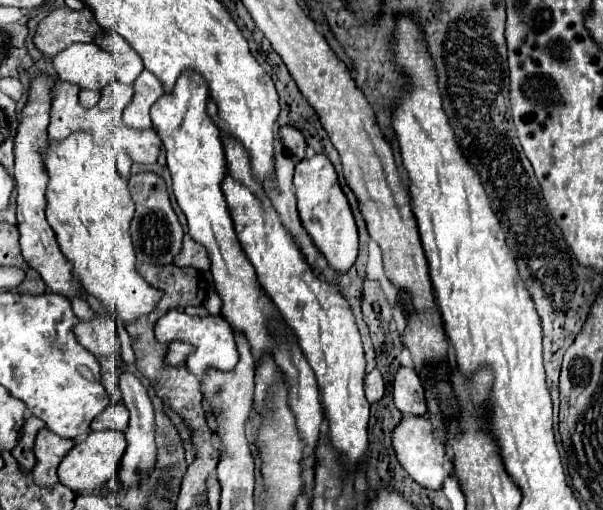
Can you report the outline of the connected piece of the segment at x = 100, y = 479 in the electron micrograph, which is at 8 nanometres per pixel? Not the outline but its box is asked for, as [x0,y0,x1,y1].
[58,430,126,492]

